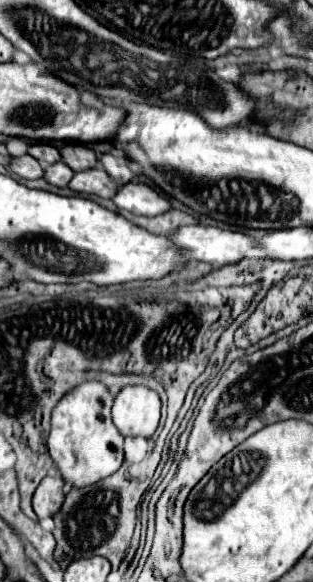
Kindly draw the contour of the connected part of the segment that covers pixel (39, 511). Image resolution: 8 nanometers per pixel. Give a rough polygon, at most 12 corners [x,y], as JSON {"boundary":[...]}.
{"boundary":[[61,476],[41,480],[33,510],[39,518],[57,514],[65,498]]}

